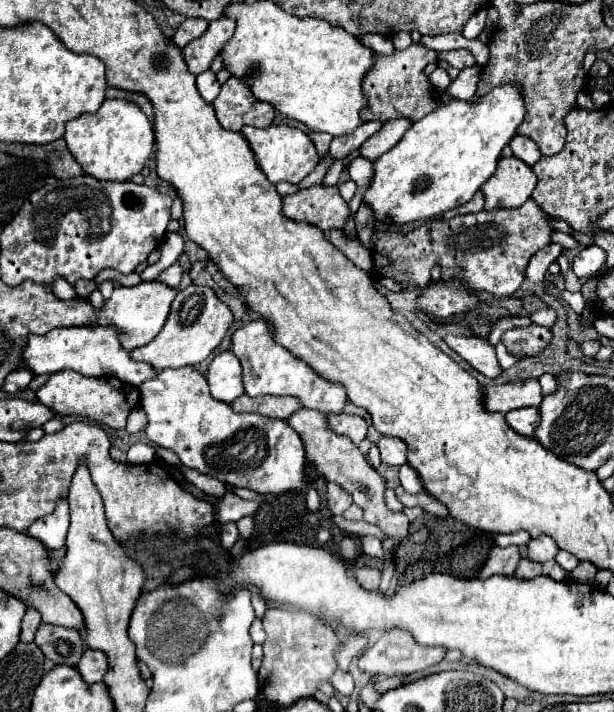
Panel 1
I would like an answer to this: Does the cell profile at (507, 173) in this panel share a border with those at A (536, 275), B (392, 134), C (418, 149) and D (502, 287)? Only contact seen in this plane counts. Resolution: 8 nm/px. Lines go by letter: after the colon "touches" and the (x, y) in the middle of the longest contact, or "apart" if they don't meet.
A: apart
B: apart
C: touches (492, 176)
D: touches (508, 208)

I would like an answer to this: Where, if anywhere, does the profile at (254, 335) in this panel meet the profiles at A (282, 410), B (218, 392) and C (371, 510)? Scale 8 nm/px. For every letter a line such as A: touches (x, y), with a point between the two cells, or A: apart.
A: touches (277, 395)
B: touches (241, 369)
C: touches (316, 409)

